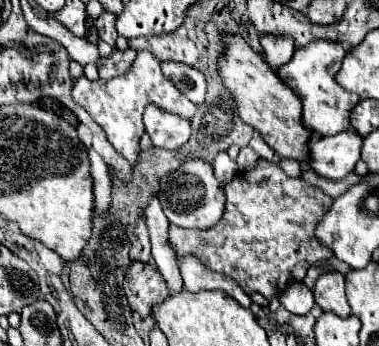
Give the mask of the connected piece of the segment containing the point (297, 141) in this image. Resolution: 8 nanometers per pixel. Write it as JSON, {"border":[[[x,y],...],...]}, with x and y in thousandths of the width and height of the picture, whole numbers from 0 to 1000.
{"border":[[[596,101],[591,136],[596,136],[596,165],[575,176],[580,223],[596,257],[617,275],[633,344],[649,361],[670,367],[697,396],[697,408],[728,442],[739,442],[739,454],[807,471],[818,448],[813,436],[818,379],[797,367],[797,298],[786,275],[776,275],[765,251],[755,251],[755,240],[744,240],[744,228],[712,199],[697,165],[681,159],[665,136],[654,136],[654,124],[628,101]]]}

